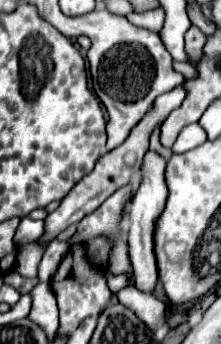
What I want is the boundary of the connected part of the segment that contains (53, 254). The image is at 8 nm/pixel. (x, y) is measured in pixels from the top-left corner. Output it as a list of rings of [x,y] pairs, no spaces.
[[[54,240],[54,242],[46,248],[46,252],[44,252],[44,256],[42,256],[42,260],[38,266],[39,281],[46,283],[51,281],[52,276],[62,261],[62,254],[64,254],[68,248],[70,248],[68,244],[58,242],[58,240]]]

